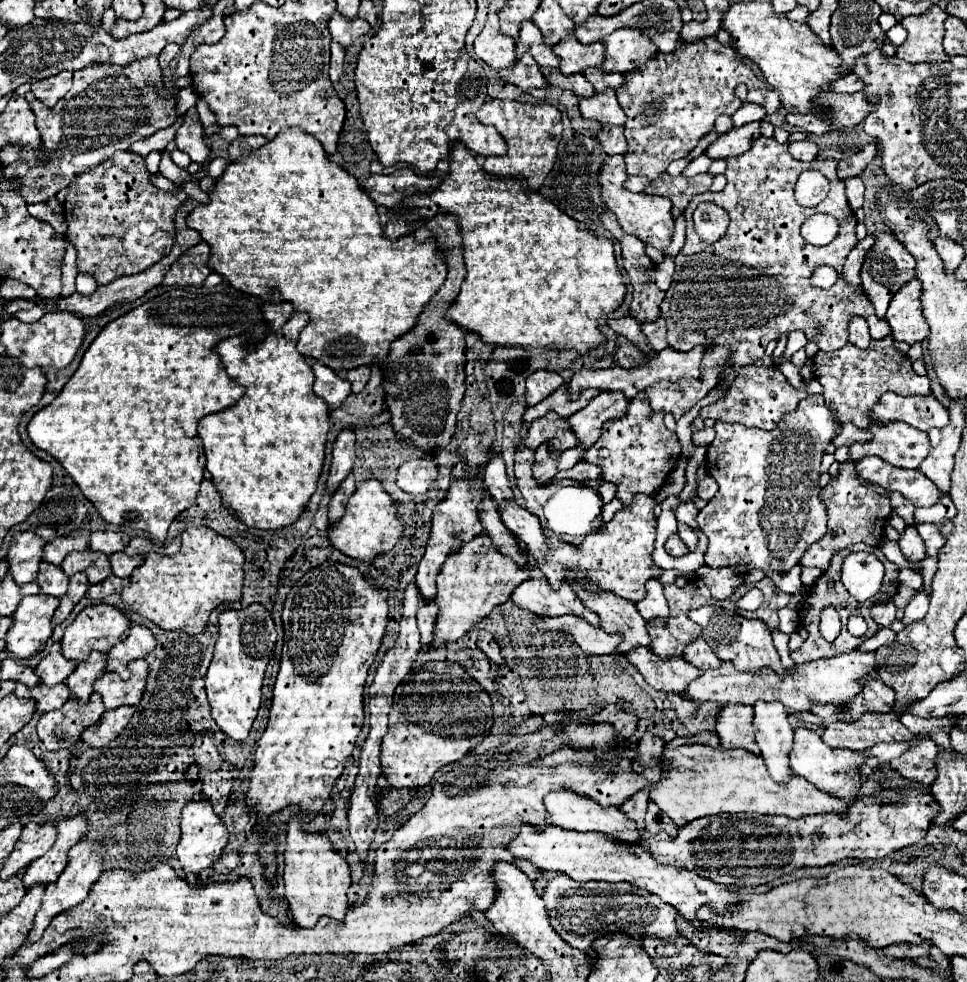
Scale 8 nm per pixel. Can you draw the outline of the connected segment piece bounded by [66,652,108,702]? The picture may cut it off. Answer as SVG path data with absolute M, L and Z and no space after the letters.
M92 652L88 660L80 662L78 668L72 672L72 676L66 680L66 684L70 686L72 694L80 698L80 702L88 702L92 692L94 692L94 682L106 674L106 664L108 664L108 656L100 654L100 652Z

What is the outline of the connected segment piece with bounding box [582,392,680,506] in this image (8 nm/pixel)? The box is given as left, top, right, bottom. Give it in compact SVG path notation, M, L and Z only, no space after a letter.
M640 392L636 398L632 398L628 416L616 422L606 422L602 426L600 440L582 454L584 462L600 466L602 470L600 478L604 482L616 484L618 488L616 498L624 506L632 502L634 494L656 496L656 492L664 486L664 482L676 468L678 458L680 458L680 442L676 434L664 426L664 414L654 412L650 408L646 392Z

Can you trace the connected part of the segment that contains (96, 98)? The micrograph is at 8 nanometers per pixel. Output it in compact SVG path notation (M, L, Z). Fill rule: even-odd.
M154 56L128 66L96 62L74 72L72 90L54 106L54 110L48 110L40 100L34 100L30 108L36 116L42 148L46 148L48 154L44 162L44 154L38 156L32 148L22 148L22 158L26 162L12 164L12 180L22 184L18 190L20 196L28 204L46 202L62 188L68 188L78 174L92 170L114 152L128 150L132 142L172 126L176 122L176 100L164 102L164 98L156 98L152 86L148 86L148 82L156 82L160 76L162 68Z

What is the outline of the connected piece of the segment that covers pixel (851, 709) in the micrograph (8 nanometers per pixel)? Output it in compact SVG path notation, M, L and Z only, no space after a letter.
M874 676L862 678L862 684L864 684L862 692L840 706L842 710L840 720L856 722L866 712L878 712L878 714L890 712L892 702L894 702L892 688L888 688L884 682L880 682L880 678L874 678Z

